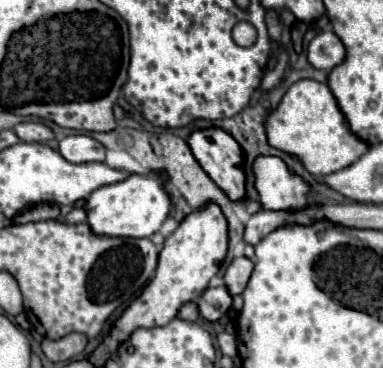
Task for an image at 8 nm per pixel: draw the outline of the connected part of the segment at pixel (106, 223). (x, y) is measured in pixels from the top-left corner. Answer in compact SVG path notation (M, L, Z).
M130 174L126 180L102 186L94 190L86 202L88 224L92 232L106 236L128 236L128 238L150 238L160 230L172 208L168 190L160 178L146 174Z

